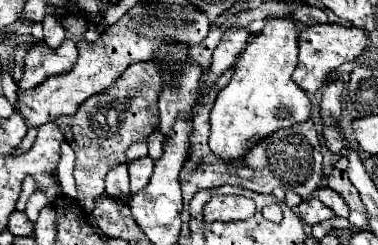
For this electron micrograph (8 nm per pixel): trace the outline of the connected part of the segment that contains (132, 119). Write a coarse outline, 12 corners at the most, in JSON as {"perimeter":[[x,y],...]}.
{"perimeter":[[130,64],[56,124],[76,152],[76,200],[160,124],[160,70]]}

